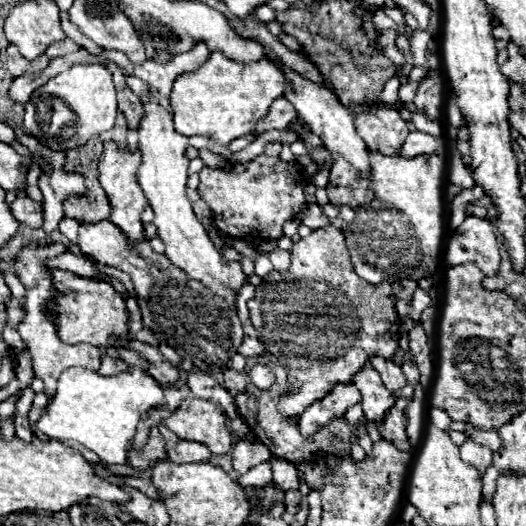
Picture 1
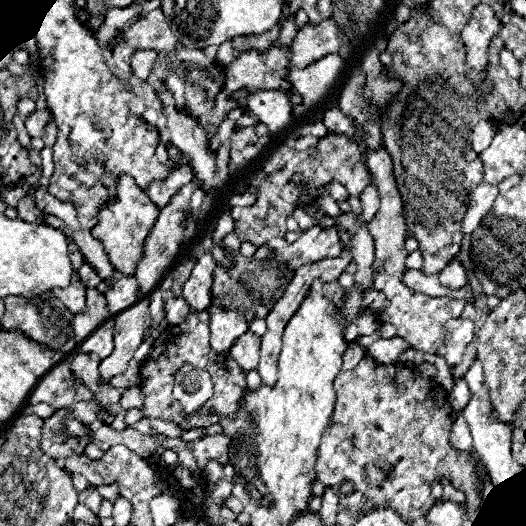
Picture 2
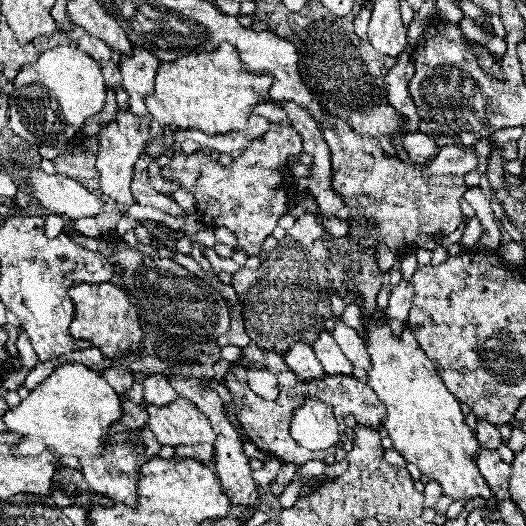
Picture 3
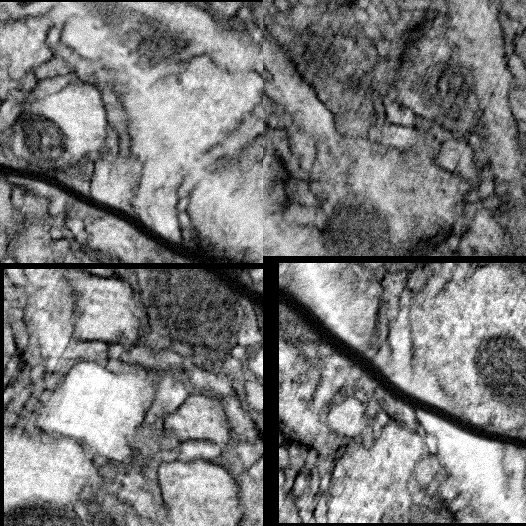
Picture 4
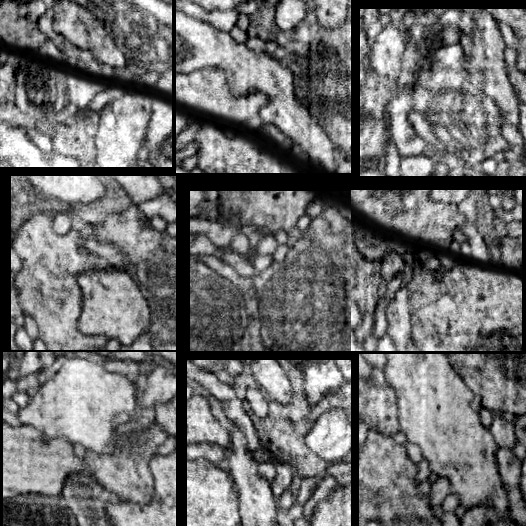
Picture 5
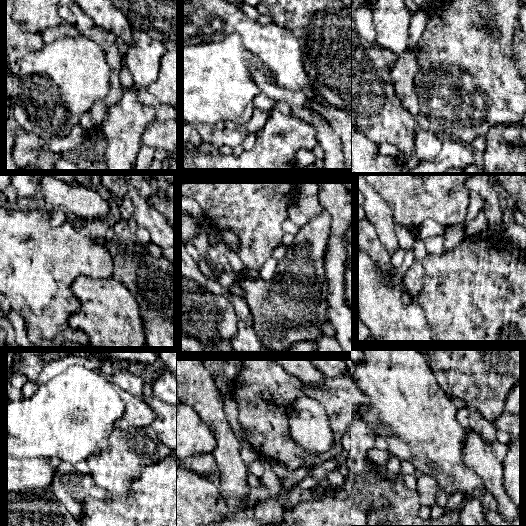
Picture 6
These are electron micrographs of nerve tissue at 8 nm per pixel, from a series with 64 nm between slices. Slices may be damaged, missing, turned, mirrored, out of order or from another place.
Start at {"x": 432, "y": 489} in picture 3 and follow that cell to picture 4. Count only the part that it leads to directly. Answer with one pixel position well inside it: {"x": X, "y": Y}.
{"x": 449, "y": 491}

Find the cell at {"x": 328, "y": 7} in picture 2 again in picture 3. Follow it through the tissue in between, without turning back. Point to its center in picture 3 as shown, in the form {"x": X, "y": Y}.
{"x": 138, "y": 71}

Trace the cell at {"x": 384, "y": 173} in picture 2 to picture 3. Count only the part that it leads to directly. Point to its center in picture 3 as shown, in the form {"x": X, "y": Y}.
{"x": 390, "y": 202}

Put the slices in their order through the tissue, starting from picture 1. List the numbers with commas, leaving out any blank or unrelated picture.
1, 4, 5, 3, 6, 2

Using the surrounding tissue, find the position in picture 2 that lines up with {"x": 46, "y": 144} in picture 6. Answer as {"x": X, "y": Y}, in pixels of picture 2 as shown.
{"x": 171, "y": 42}

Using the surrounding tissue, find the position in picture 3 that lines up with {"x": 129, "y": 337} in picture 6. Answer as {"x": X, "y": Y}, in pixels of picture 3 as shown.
{"x": 132, "y": 342}

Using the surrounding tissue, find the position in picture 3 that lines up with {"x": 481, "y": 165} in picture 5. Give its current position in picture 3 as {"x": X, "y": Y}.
{"x": 476, "y": 146}

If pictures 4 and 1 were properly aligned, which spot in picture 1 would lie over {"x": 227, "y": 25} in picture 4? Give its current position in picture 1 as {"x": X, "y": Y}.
{"x": 243, "y": 23}

